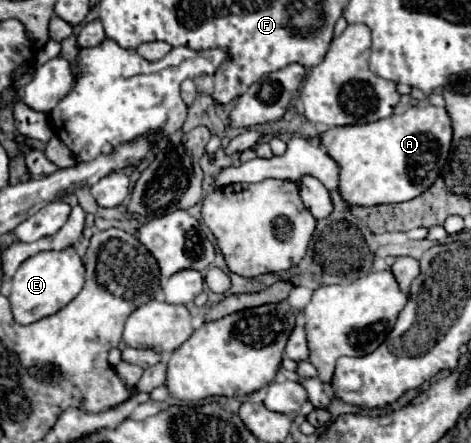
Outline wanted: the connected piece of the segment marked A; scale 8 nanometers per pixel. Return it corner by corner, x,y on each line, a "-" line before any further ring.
413,106
403,114
393,114
363,126
337,126
321,134
327,154
339,164
339,194
351,206
377,206
407,202
423,194
441,174
451,146
451,120
445,108

